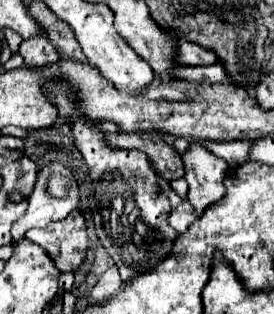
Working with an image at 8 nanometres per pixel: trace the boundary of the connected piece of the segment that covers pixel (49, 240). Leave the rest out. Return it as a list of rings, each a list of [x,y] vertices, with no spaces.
[[[80,210],[46,228],[28,230],[26,238],[44,248],[60,272],[76,272],[88,254],[86,220]]]

